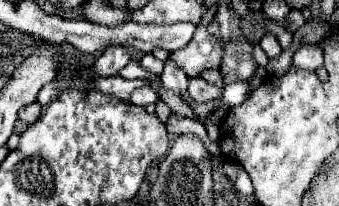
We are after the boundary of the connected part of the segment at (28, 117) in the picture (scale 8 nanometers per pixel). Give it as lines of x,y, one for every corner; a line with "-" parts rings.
37,102
21,108
21,112
19,112
19,120
25,122
25,124
33,124
39,116
41,116
41,106

